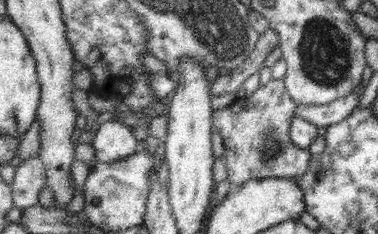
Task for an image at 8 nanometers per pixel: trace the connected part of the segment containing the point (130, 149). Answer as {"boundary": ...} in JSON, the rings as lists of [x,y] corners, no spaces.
{"boundary":[[[113,116],[100,125],[91,143],[96,152],[96,160],[99,162],[115,163],[125,160],[133,156],[141,146],[131,128],[121,125],[115,118]]]}

